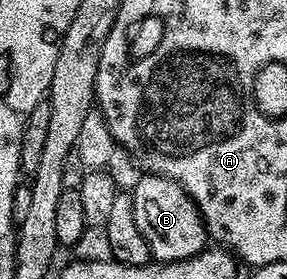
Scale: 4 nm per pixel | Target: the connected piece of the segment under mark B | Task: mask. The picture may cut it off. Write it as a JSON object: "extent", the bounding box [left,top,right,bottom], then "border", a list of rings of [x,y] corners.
{"extent":[132,173,208,262],"border":[[[147,173],[139,176],[132,188],[132,196],[136,227],[140,227],[140,235],[144,235],[149,243],[150,256],[155,262],[186,261],[207,248],[208,234],[202,222],[202,213],[183,185],[167,177]]]}

